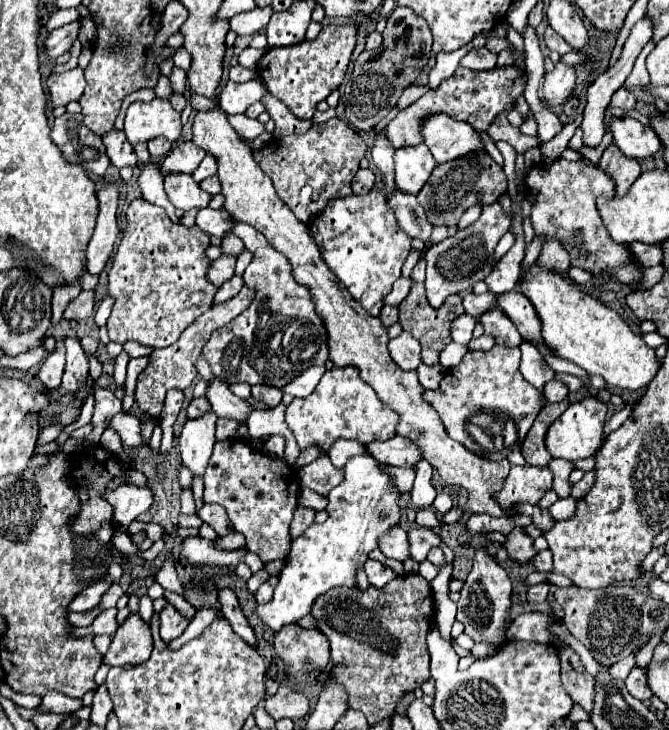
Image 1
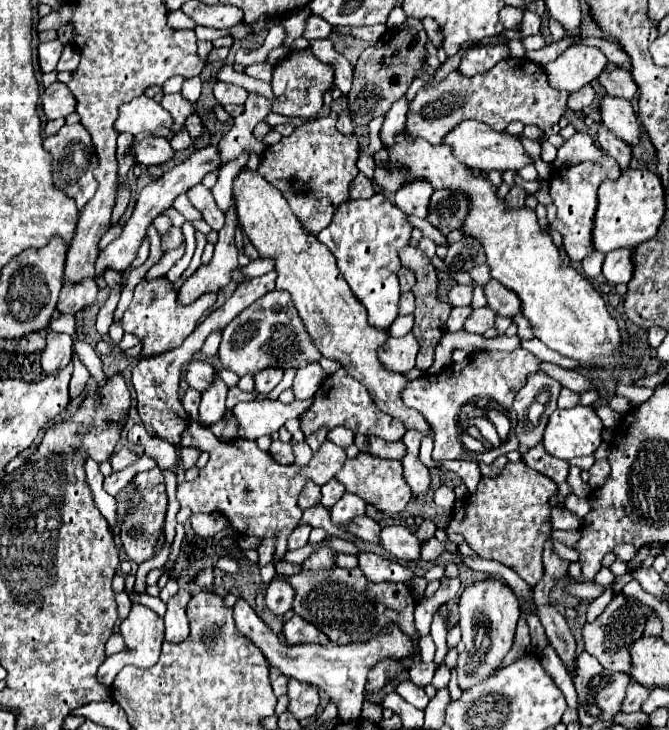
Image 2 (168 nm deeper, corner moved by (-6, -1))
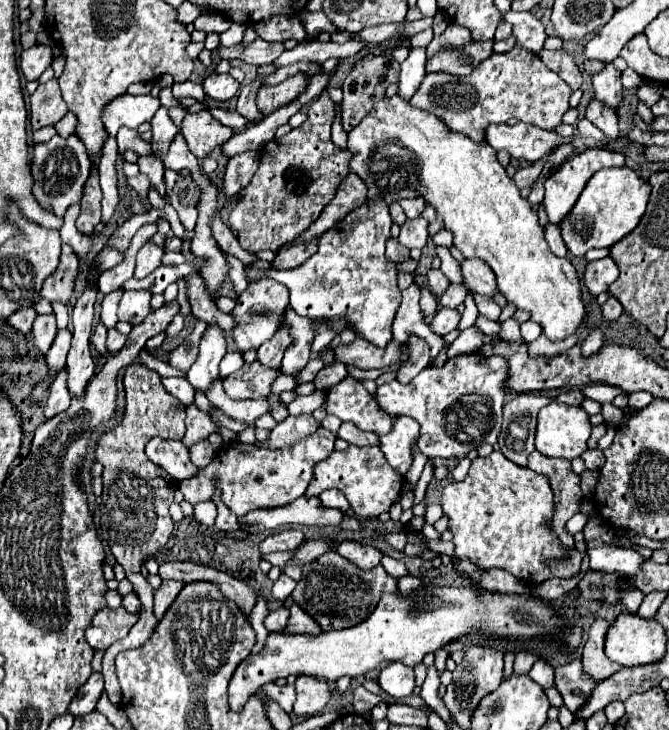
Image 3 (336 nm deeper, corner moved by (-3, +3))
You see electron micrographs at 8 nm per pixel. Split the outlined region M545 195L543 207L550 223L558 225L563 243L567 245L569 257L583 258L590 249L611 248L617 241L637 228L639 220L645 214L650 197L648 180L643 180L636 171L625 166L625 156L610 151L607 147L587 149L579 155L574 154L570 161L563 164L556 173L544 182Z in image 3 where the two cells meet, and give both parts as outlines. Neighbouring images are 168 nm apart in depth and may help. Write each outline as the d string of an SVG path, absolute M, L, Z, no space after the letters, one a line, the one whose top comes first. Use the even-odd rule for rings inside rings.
M607 147L598 149L587 149L579 155L574 154L570 161L563 164L556 173L553 173L551 177L544 182L545 195L543 197L543 207L547 212L550 223L558 225L558 222L562 221L562 218L566 217L566 213L572 209L574 202L577 202L581 190L584 189L589 179L593 177L593 174L597 173L600 169L609 167L624 167L625 156L621 153L610 151Z
M627 166L603 168L593 174L566 217L558 222L569 257L583 258L590 249L611 248L637 228L650 197L648 180Z

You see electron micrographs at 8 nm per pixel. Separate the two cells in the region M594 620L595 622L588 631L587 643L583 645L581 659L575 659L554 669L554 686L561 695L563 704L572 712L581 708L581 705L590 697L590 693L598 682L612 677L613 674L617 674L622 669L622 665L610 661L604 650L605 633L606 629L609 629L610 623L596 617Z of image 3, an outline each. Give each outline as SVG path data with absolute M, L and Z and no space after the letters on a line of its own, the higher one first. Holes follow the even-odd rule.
M596 617L594 620L588 631L587 643L583 645L580 661L582 672L585 672L590 680L601 682L617 674L622 669L622 665L610 661L604 650L605 633L610 623Z
M579 658L554 669L554 686L561 695L563 704L572 712L581 708L597 683L582 672Z

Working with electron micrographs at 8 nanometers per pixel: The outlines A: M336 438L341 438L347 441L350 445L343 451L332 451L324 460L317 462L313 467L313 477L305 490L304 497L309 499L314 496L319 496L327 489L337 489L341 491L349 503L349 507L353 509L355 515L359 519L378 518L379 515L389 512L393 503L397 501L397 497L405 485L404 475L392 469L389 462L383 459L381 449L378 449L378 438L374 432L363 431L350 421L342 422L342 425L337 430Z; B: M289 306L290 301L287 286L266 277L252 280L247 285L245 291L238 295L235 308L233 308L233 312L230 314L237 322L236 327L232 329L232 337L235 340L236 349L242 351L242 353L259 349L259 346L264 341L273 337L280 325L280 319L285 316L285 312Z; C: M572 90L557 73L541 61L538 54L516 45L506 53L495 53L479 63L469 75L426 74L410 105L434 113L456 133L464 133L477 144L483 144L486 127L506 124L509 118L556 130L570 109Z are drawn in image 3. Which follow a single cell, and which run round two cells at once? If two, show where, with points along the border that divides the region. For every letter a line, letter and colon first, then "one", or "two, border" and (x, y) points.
A: two, border (350, 444), (364, 445), (377, 446)
B: one
C: one

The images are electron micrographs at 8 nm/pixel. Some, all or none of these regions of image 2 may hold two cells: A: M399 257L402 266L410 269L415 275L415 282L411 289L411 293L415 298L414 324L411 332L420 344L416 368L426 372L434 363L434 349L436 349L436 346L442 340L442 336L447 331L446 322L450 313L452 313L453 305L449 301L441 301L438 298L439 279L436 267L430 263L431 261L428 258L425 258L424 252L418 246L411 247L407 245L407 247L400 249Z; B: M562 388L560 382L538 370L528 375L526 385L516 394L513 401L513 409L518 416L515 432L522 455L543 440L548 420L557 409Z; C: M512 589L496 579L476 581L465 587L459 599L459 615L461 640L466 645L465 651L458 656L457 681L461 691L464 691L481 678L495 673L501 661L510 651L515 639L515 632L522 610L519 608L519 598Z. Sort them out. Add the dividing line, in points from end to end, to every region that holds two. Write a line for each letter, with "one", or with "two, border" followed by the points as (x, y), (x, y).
A: one
B: one
C: one

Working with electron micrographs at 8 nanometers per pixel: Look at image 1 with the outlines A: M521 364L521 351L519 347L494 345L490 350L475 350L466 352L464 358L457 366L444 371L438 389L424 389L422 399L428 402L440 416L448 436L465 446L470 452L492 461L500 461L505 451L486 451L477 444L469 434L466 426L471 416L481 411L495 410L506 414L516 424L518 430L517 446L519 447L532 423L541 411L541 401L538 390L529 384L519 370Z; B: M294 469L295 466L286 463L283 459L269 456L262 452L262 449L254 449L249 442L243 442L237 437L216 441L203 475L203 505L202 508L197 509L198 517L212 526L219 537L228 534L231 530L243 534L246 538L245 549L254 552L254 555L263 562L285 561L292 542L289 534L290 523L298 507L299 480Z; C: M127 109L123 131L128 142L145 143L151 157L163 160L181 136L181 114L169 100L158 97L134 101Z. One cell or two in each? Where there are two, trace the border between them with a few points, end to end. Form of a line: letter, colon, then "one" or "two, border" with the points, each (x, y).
A: one
B: two, border (203, 503), (221, 505), (225, 509), (231, 529)
C: two, border (145, 143), (155, 135), (162, 135), (173, 144)

